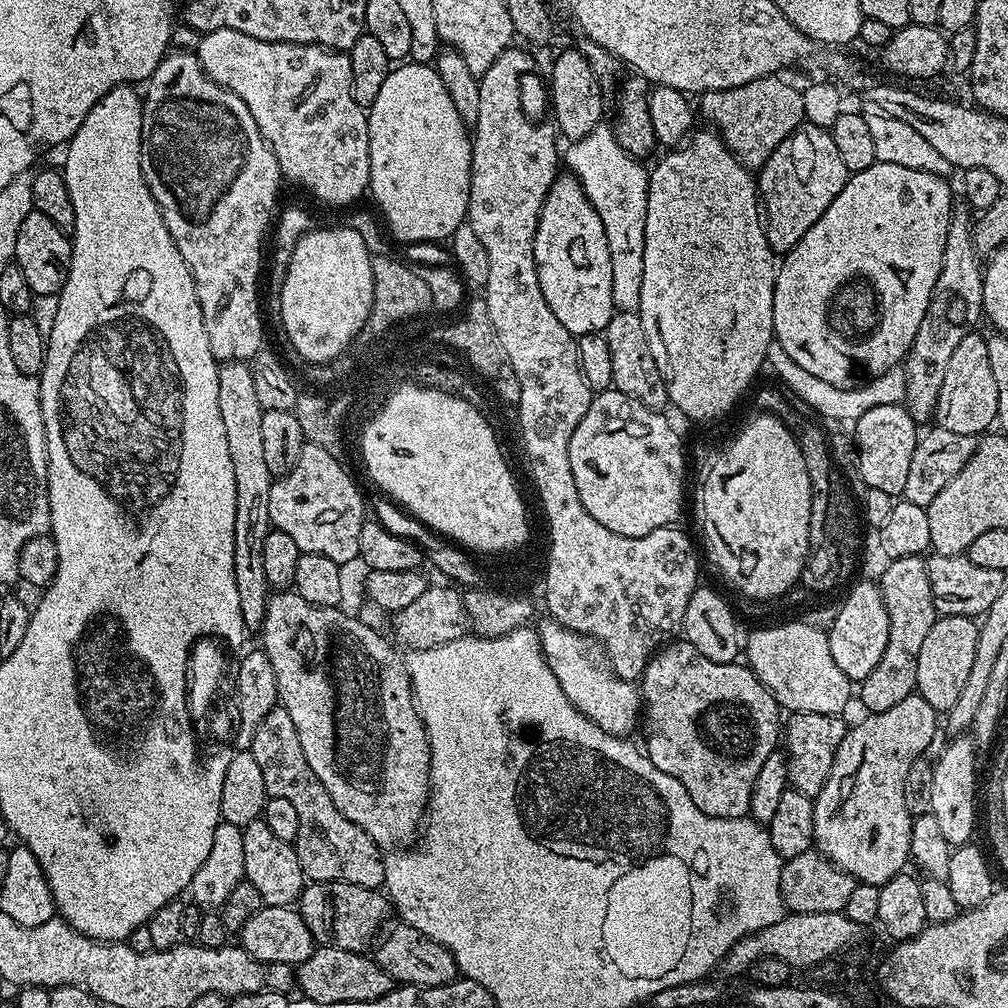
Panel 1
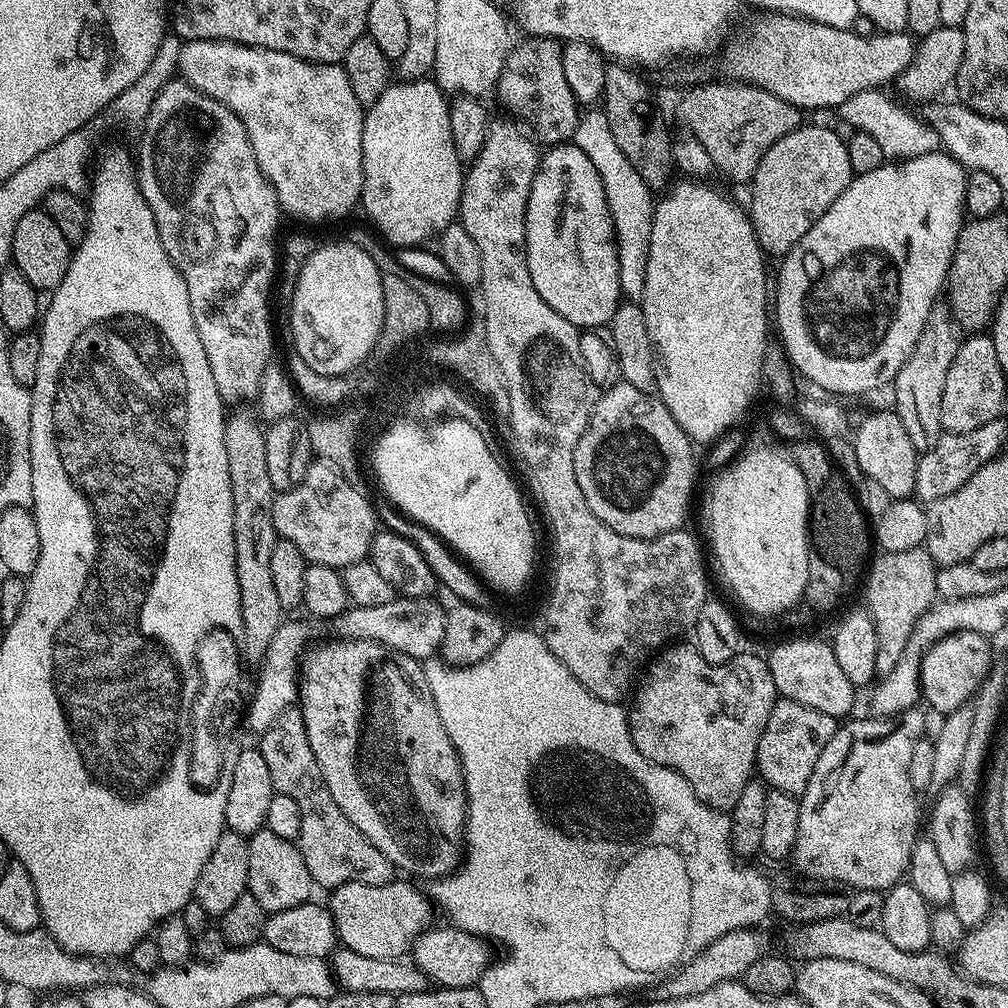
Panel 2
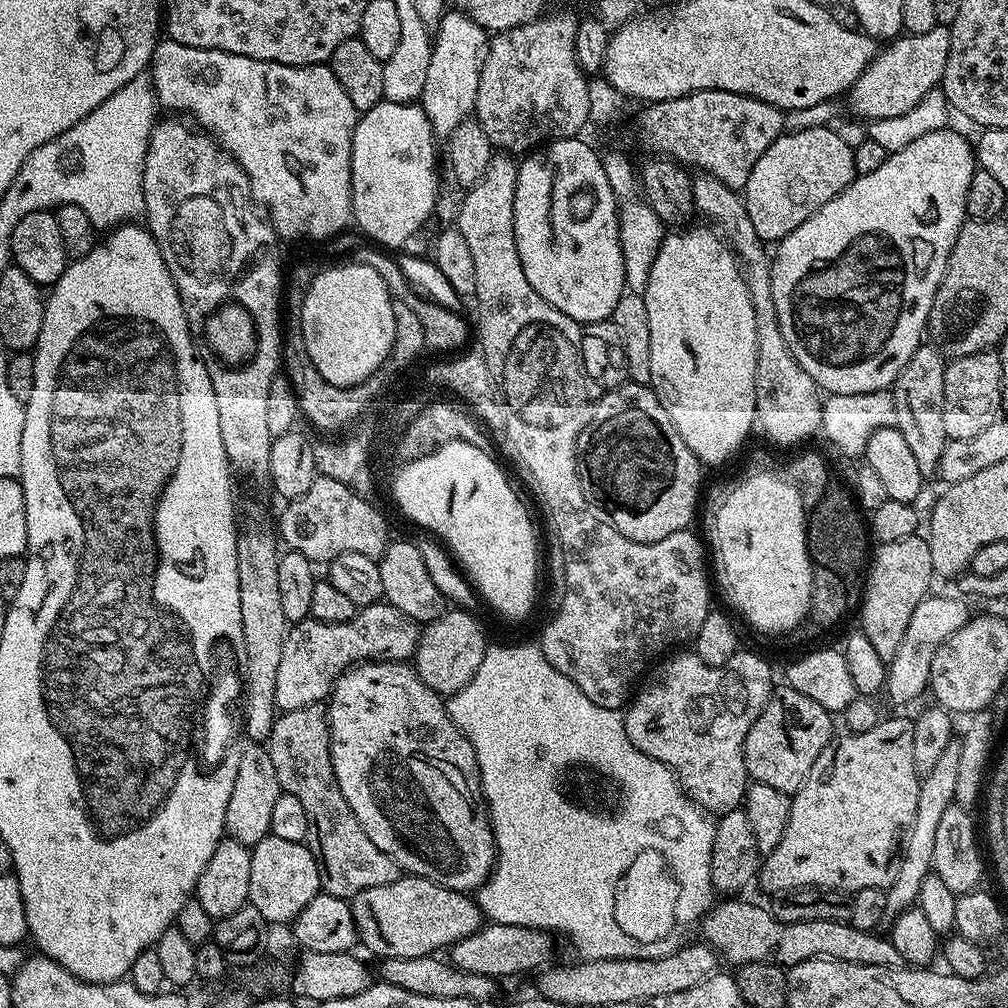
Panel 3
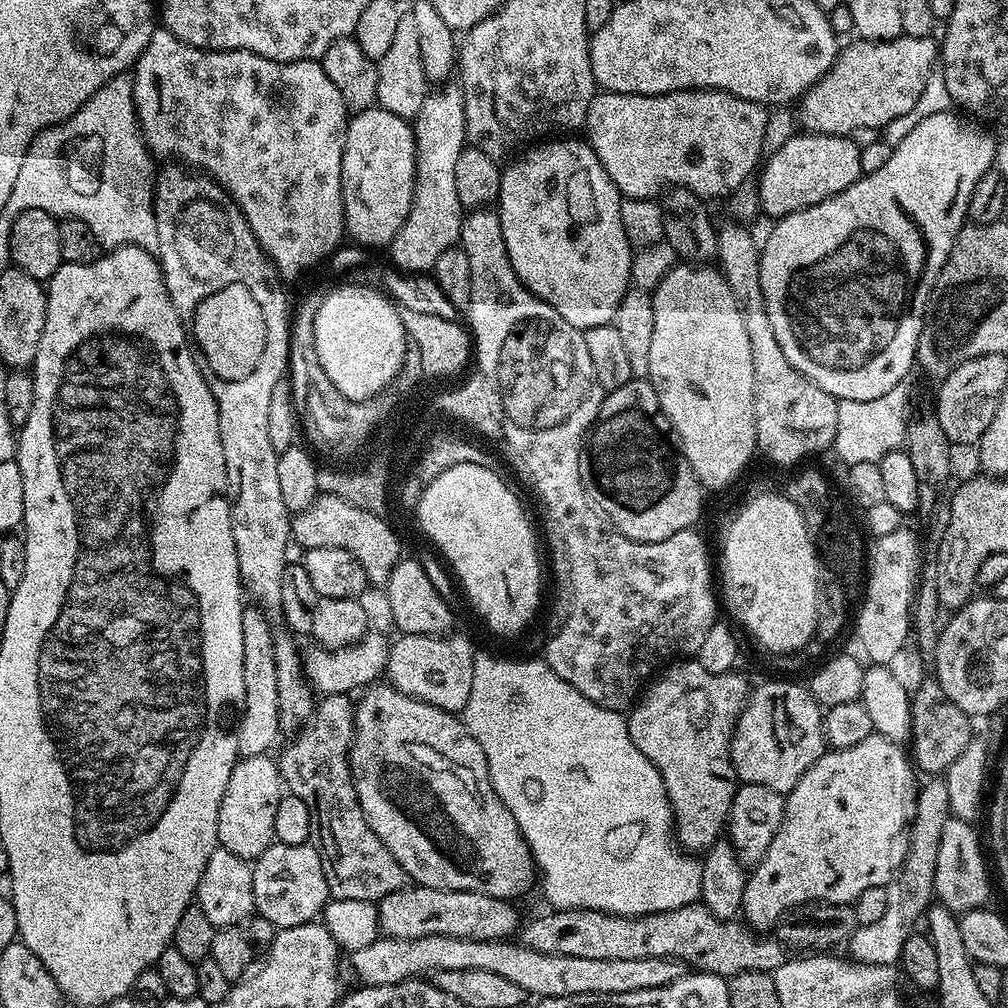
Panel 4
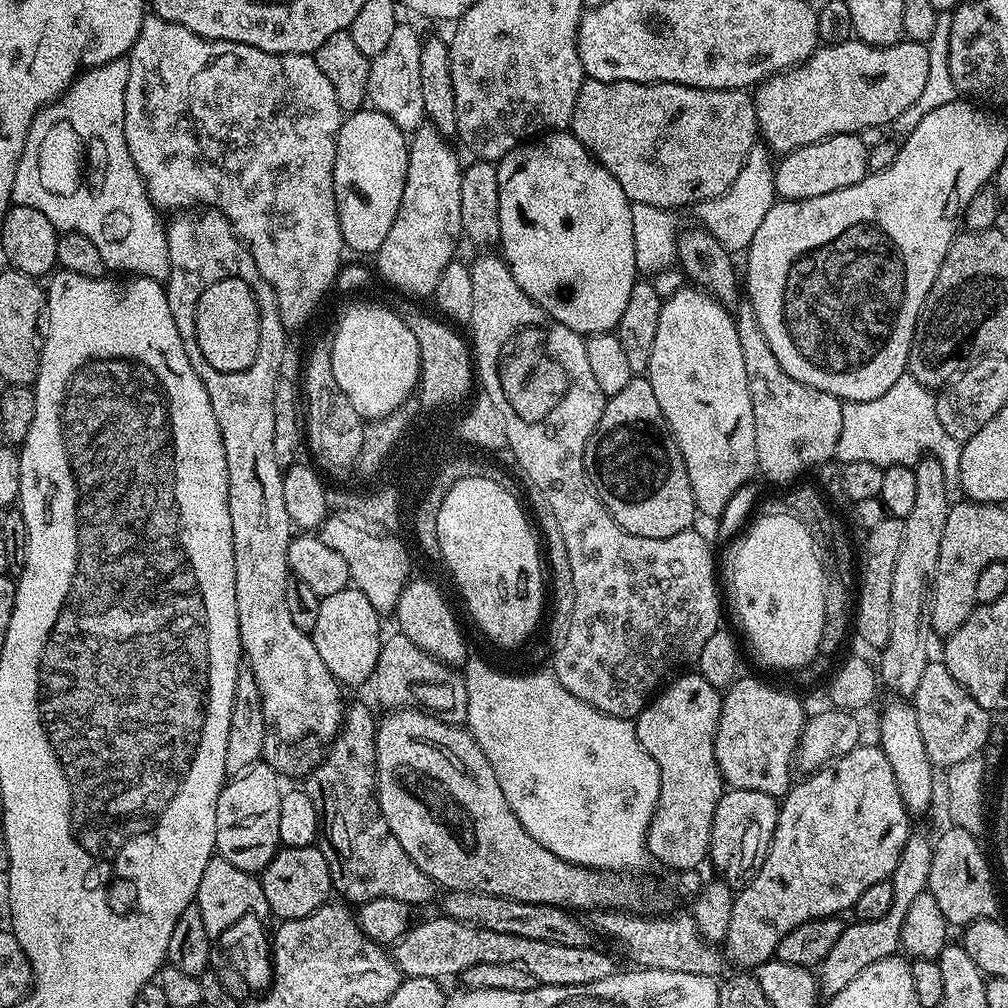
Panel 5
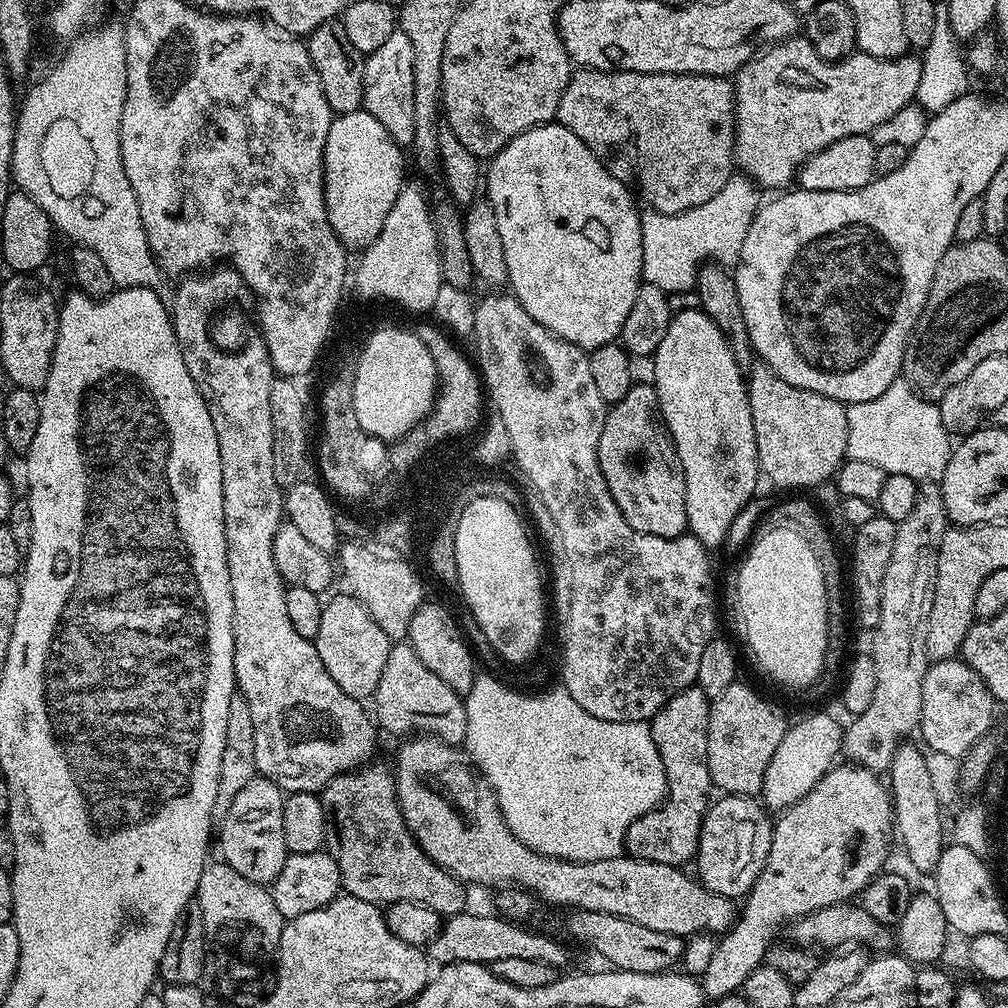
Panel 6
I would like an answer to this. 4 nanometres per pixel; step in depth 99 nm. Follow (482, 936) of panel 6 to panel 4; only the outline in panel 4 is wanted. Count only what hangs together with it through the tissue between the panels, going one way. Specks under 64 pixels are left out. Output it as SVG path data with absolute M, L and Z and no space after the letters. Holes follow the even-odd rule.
M427 936L403 940L402 938L378 938L370 946L362 946L362 950L350 953L352 968L360 979L361 985L386 986L397 984L403 980L424 978L429 974L446 970L490 970L490 974L502 974L502 978L522 986L529 997L573 996L574 994L626 994L630 990L648 990L674 982L685 975L685 965L679 960L670 958L574 958L566 954L542 954L538 950L530 950L526 945L507 940L467 940L466 938L450 938L449 936Z

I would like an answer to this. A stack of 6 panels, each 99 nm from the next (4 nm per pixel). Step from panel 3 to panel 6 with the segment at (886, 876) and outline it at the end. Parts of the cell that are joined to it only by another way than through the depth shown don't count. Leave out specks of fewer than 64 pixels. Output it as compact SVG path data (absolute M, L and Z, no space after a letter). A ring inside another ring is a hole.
M851 762L842 764L831 768L816 783L814 790L806 794L806 798L784 809L773 823L770 854L766 858L766 866L762 866L754 886L748 891L747 896L743 897L736 921L717 939L710 964L698 978L700 988L709 1001L715 1002L727 996L737 995L743 989L746 978L750 978L750 974L754 974L754 970L764 964L764 956L777 939L776 931L780 927L784 928L802 916L822 910L823 907L845 903L859 897L864 887L879 876L885 867L888 835L891 837L894 832L889 789L885 781L883 784L880 781L883 779L868 768Z

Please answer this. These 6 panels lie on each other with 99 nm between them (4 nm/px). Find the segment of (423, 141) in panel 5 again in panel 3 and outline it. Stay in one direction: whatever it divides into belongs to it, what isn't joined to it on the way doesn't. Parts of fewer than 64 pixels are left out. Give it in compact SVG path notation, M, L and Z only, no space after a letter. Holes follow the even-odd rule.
M445 11L440 26L432 41L430 66L426 66L426 86L422 86L419 105L430 118L432 133L438 138L447 138L463 120L469 119L476 111L478 78L480 67L488 53L489 33L474 22L467 11Z

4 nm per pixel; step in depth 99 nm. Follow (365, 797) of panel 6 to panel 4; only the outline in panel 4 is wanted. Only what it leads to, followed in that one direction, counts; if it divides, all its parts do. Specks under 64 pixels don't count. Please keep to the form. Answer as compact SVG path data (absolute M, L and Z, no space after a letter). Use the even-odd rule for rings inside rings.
M339 692L324 696L315 705L312 717L278 756L284 788L293 796L301 796L312 812L312 826L318 833L322 871L326 874L328 895L333 900L358 898L378 902L386 894L409 883L406 870L386 850L382 838L374 834L358 802L352 781L348 753L356 732L356 704L351 695Z

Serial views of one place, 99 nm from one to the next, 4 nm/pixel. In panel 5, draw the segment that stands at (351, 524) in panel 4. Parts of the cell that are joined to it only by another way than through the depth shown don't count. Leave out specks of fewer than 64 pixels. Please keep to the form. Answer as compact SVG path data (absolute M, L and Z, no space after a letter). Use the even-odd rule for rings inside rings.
M329 515L320 525L318 535L322 542L326 542L326 546L330 546L330 550L342 554L350 570L351 587L366 594L366 598L370 598L370 606L374 606L376 612L395 613L398 598L409 581L405 575L407 560L403 548L395 544L395 541L369 536L368 533L360 532L359 528L351 528L343 515Z

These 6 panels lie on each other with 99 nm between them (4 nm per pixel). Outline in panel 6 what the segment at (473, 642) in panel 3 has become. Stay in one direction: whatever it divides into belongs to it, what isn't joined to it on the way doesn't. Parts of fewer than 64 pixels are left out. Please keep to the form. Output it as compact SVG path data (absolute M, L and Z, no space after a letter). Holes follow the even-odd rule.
M407 642L393 643L390 654L386 658L386 666L382 669L382 678L378 681L378 690L374 697L375 704L374 720L383 731L385 728L386 731L400 736L399 738L408 738L413 734L427 734L435 736L443 744L460 746L464 743L466 734L464 697L459 696L454 690L450 690L450 686L446 686L446 682L442 682L442 678L438 678L438 674L432 673L422 663L422 658L418 658L418 654L414 654L412 645Z

